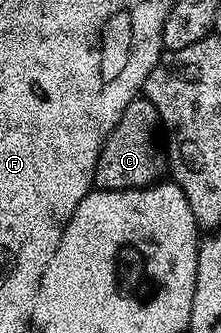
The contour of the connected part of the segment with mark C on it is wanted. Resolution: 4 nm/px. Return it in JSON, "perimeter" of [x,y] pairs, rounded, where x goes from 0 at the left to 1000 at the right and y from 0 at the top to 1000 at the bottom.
{"perimeter":[[[629,288],[575,312],[557,348],[538,348],[538,372],[520,372],[502,408],[484,408],[430,492],[421,556],[448,571],[633,571],[643,559],[697,556],[751,511],[756,474],[719,423],[701,312]]]}

